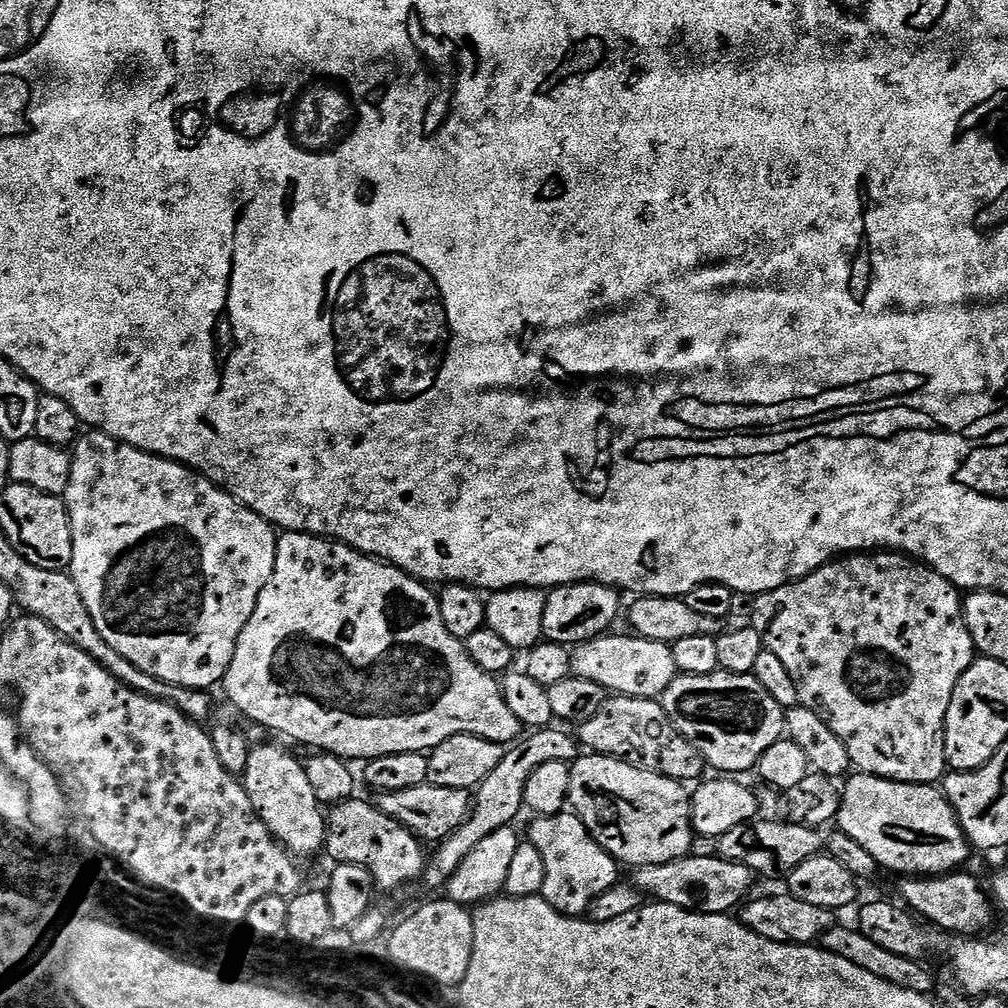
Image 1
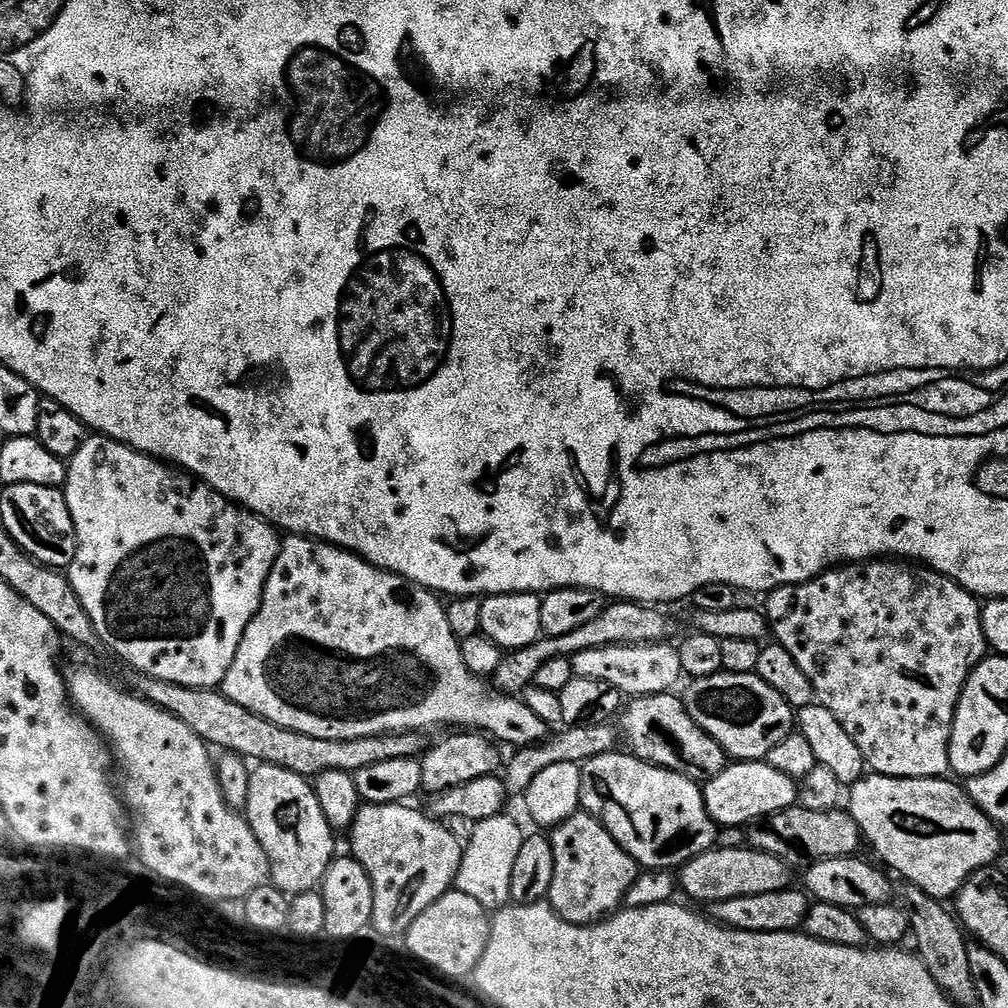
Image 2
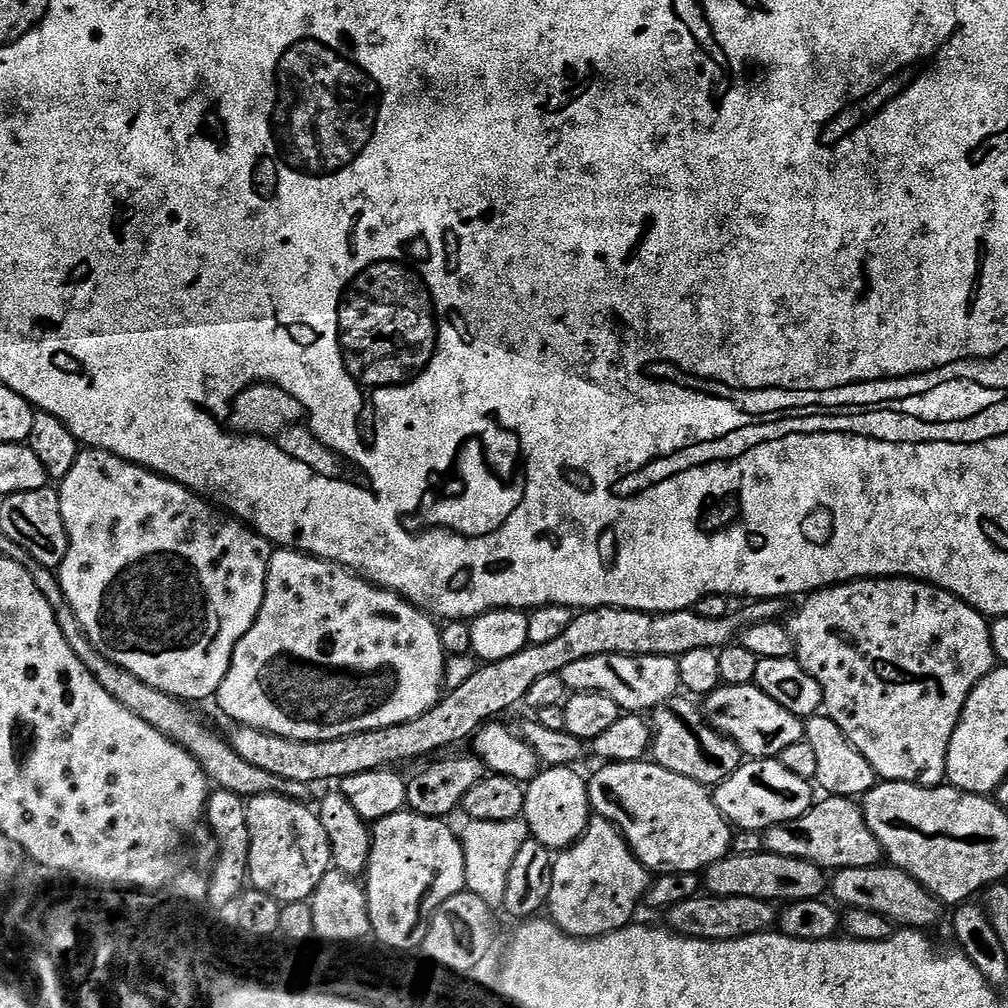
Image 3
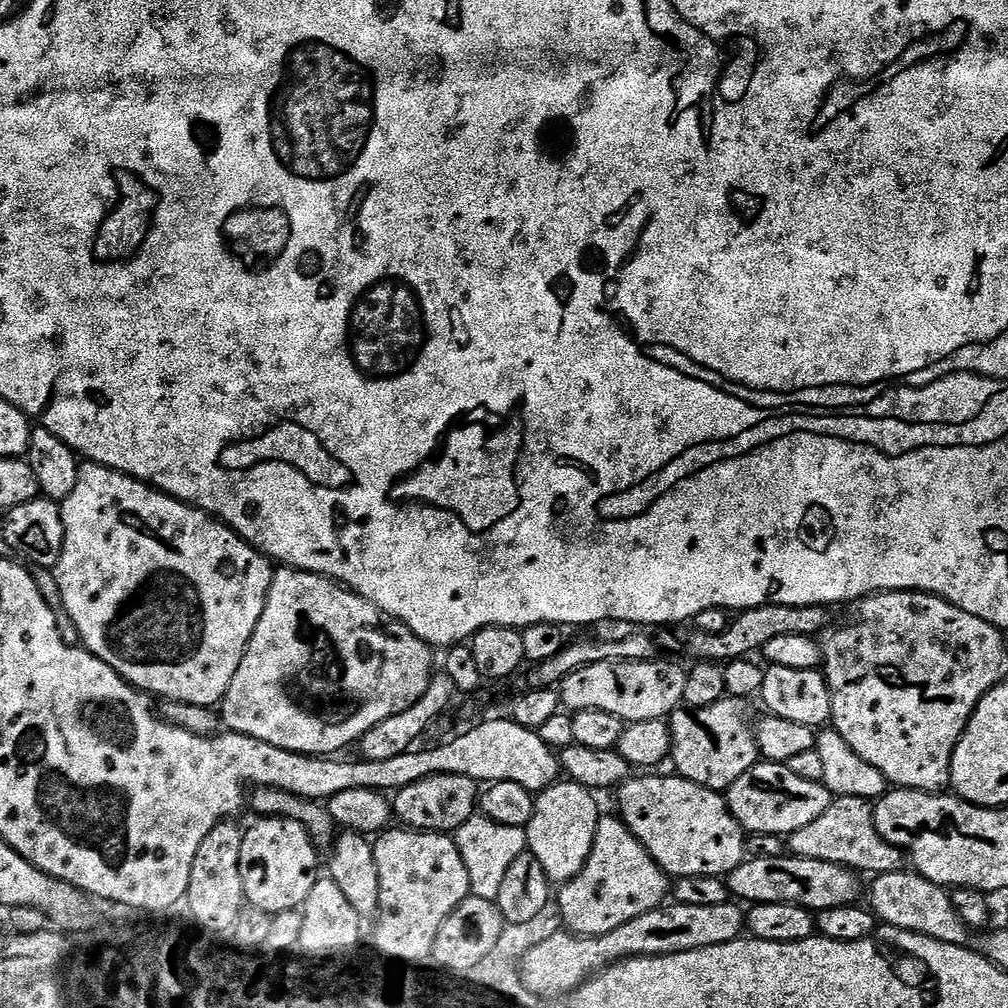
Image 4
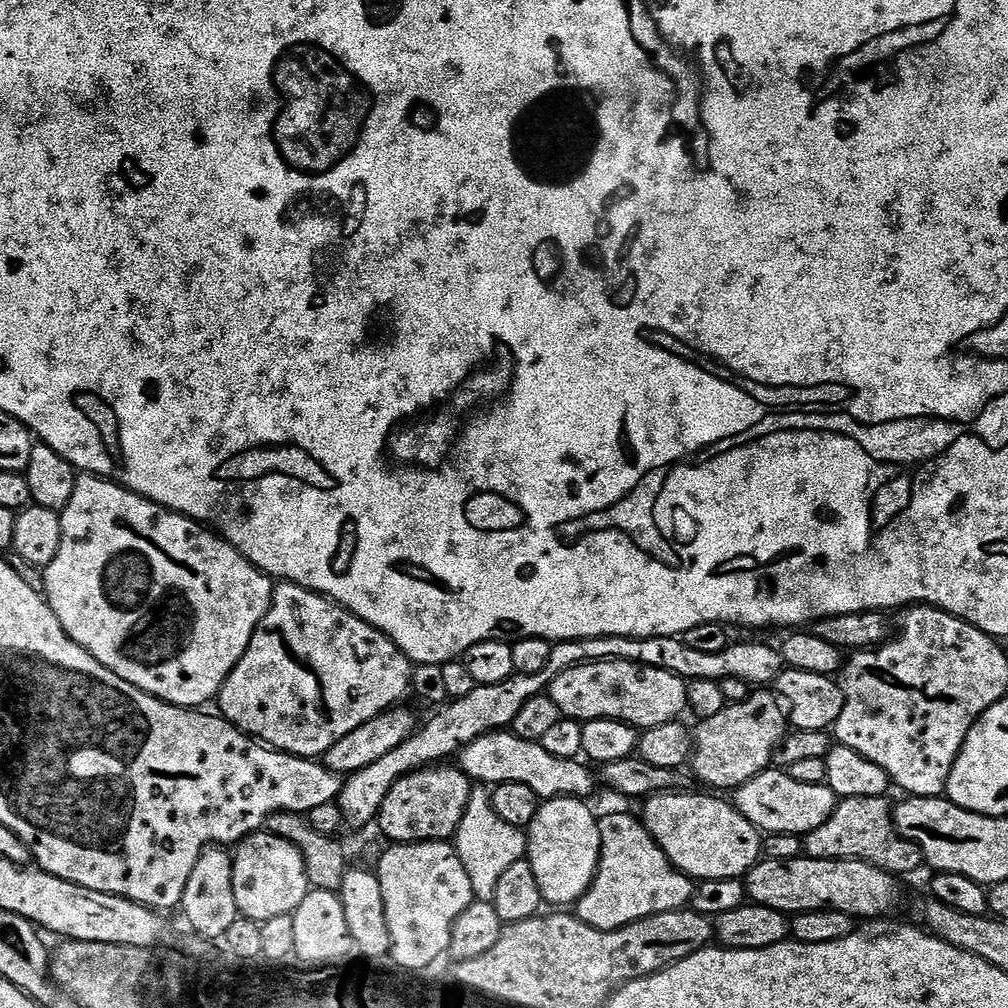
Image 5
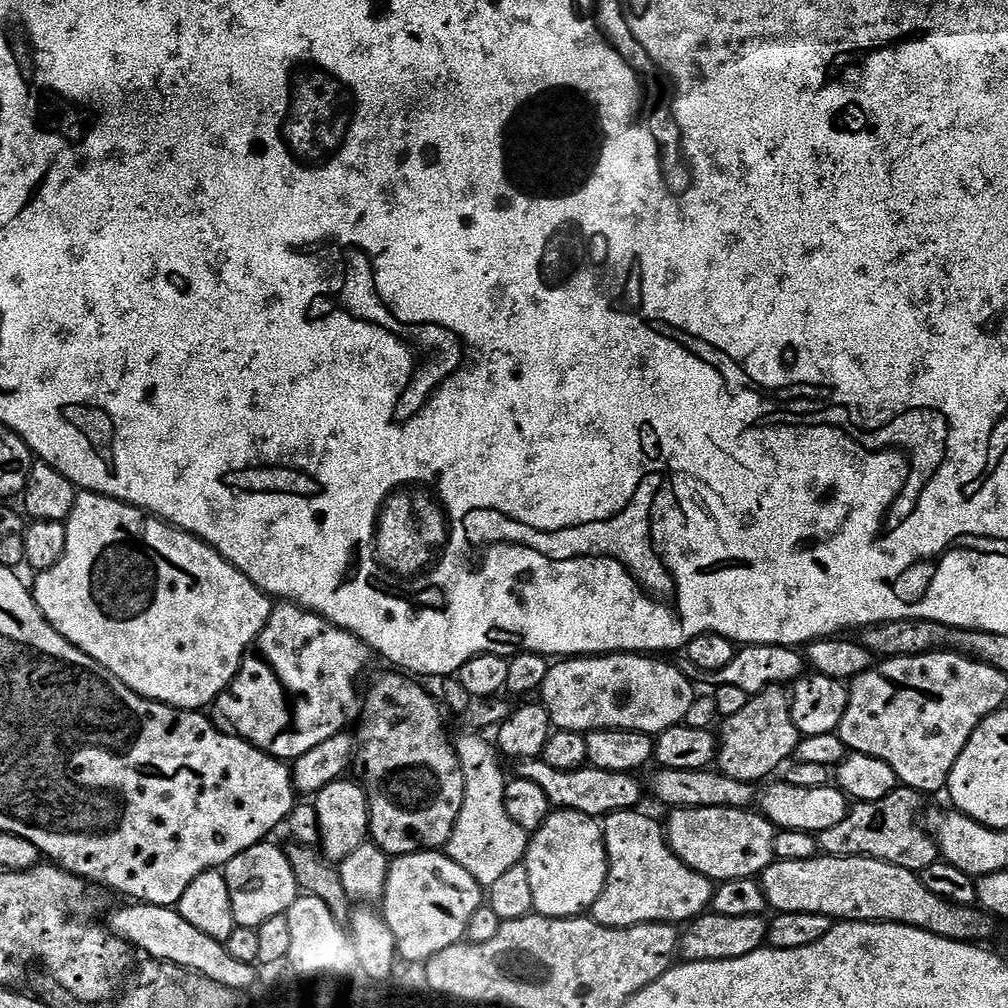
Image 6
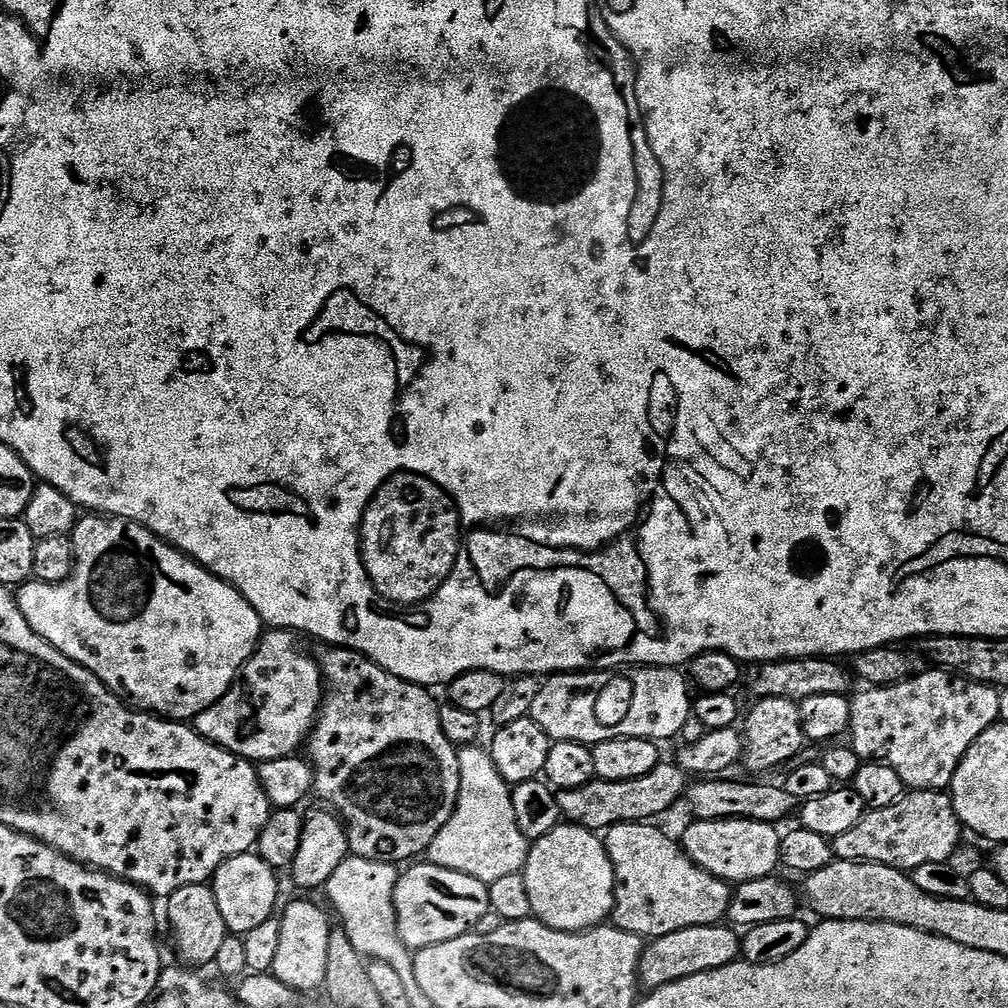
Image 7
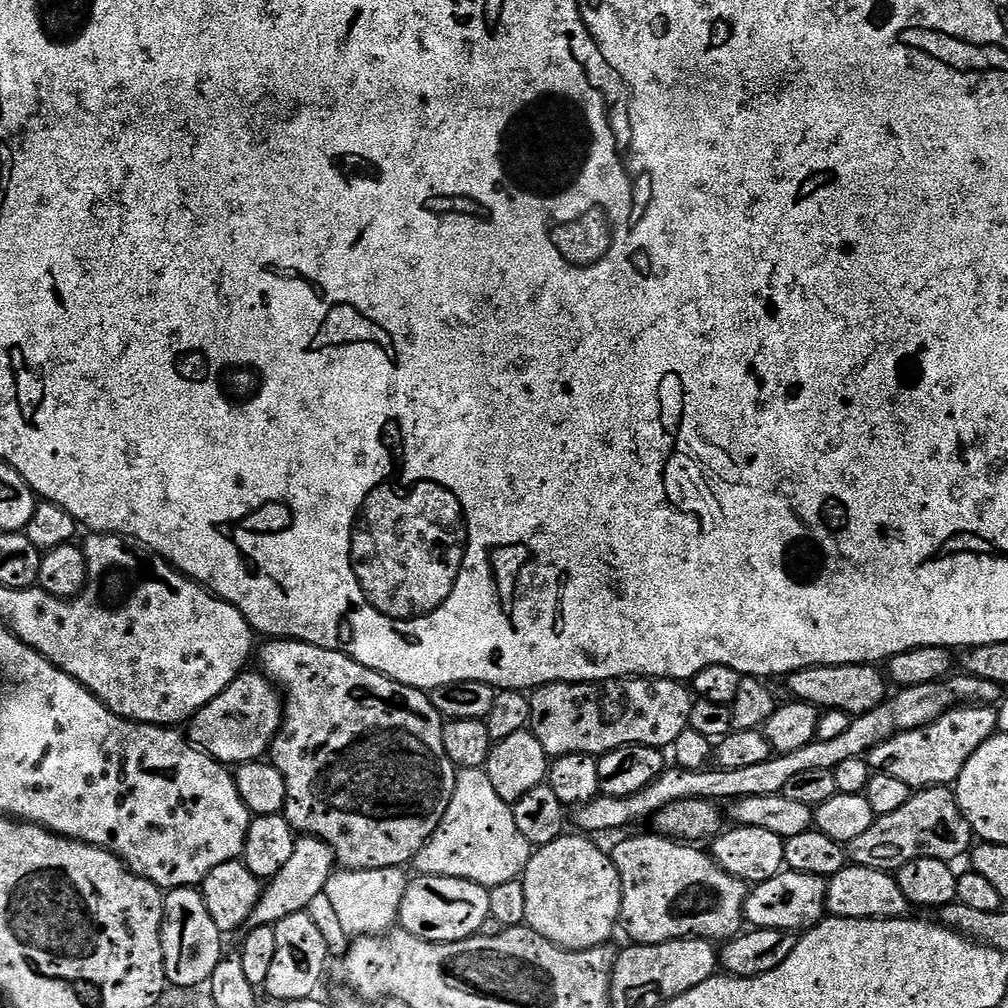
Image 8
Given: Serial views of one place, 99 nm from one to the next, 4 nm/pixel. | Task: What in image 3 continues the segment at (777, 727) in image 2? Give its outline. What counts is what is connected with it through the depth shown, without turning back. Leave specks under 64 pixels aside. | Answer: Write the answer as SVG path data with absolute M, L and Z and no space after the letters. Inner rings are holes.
M755 683L742 686L724 684L716 688L710 695L703 697L702 711L705 720L716 731L730 737L745 757L754 760L778 758L786 746L794 746L794 742L804 739L805 721L780 706Z

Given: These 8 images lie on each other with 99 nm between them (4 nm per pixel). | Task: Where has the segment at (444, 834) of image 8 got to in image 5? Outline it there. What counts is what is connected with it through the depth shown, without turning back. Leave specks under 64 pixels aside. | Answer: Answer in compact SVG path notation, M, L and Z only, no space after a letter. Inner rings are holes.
M476 786L473 787L470 802L462 814L462 822L454 837L454 847L462 866L466 866L473 897L490 902L502 873L514 866L514 862L525 859L528 837L525 829L510 826L510 822L502 822L502 818L494 814L491 791L487 787Z

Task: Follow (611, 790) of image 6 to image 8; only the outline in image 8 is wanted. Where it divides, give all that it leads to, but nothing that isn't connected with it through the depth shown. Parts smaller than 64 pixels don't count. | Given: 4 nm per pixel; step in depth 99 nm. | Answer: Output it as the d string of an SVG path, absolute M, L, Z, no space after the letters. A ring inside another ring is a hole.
M967 674L953 675L951 678L939 680L937 684L914 686L899 689L889 695L874 710L852 718L849 729L838 737L815 739L802 746L802 750L794 750L794 754L785 756L776 754L766 762L758 762L758 766L742 766L741 768L709 767L707 770L686 770L679 766L665 767L664 773L650 786L646 786L633 796L598 795L588 804L581 804L575 809L576 824L581 833L616 832L619 828L628 828L639 820L655 817L666 806L679 800L710 800L713 802L731 802L755 795L778 795L783 793L786 782L794 778L794 774L802 774L802 770L835 769L846 758L867 757L873 748L886 742L891 736L900 732L909 732L915 728L925 728L930 722L946 714L951 708L960 706L996 706L1002 699L1001 685L990 682L986 678L978 678Z

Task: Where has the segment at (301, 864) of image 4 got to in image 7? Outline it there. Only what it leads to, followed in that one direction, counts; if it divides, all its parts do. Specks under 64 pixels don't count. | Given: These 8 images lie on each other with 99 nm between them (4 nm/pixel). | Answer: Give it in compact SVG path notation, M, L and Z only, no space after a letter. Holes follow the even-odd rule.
M255 851L238 854L218 866L210 881L210 887L218 901L222 922L226 922L229 933L244 937L250 930L255 930L257 926L262 926L262 922L277 915L281 900L280 880L276 876L279 876L277 869L271 868Z

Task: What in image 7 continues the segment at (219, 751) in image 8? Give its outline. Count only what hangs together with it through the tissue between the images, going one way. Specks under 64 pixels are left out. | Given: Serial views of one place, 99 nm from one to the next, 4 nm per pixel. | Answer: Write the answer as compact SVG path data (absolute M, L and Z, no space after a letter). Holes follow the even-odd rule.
M268 630L261 635L256 653L241 668L230 690L214 706L198 714L194 727L198 735L211 744L241 756L243 760L263 762L299 753L312 735L324 699L324 682L319 663L300 649L297 633L291 630Z

